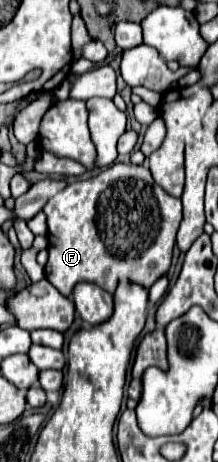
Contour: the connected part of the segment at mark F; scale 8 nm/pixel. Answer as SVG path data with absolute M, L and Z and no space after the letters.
M112 164L98 176L68 184L62 192L52 196L42 208L48 222L48 262L46 278L62 296L70 296L80 280L94 282L106 292L114 294L118 278L130 278L146 288L156 278L168 272L172 260L172 248L176 232L182 220L182 204L178 198L166 194L154 180L146 166L134 164Z

